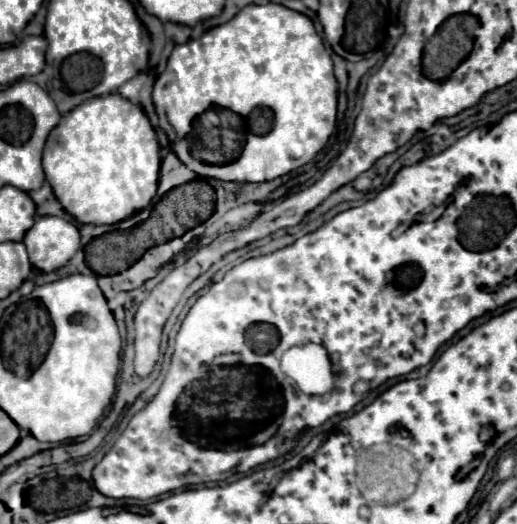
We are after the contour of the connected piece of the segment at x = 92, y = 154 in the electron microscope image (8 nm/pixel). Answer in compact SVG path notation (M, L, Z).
M106 94L86 100L62 116L60 124L46 140L42 166L54 196L80 224L116 224L134 212L148 208L156 196L160 178L160 146L148 116L138 104L132 104L120 94Z

